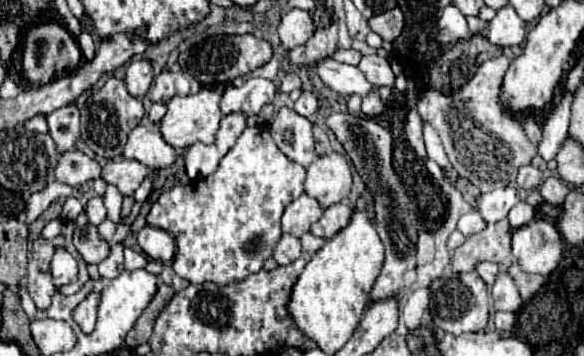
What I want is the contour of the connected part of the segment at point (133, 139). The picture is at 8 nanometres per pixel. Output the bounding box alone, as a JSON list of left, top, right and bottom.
[123,124,175,170]

